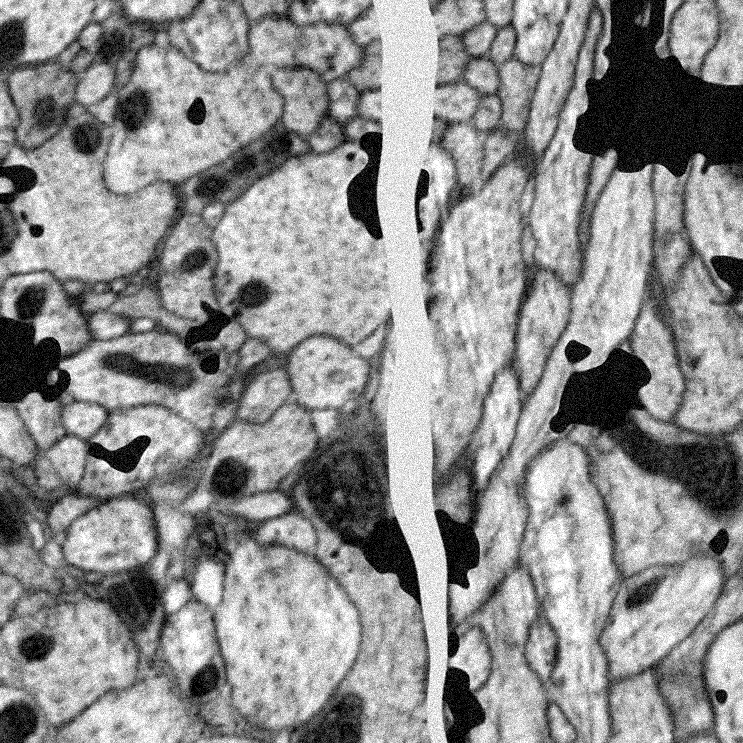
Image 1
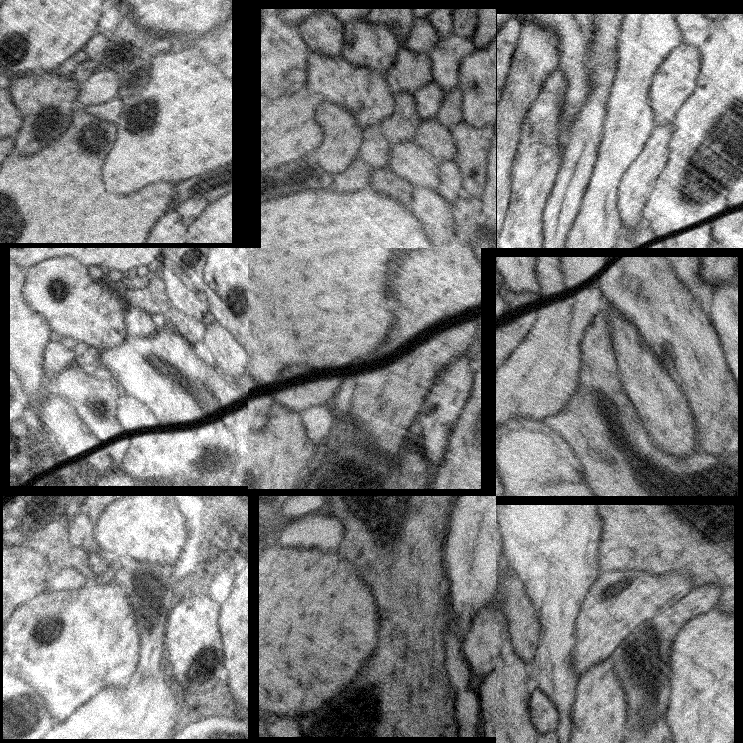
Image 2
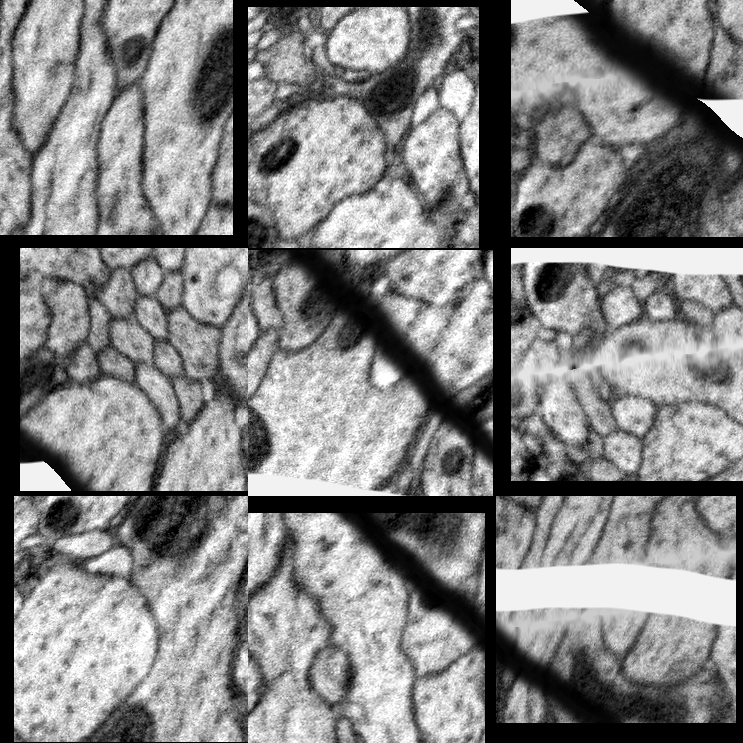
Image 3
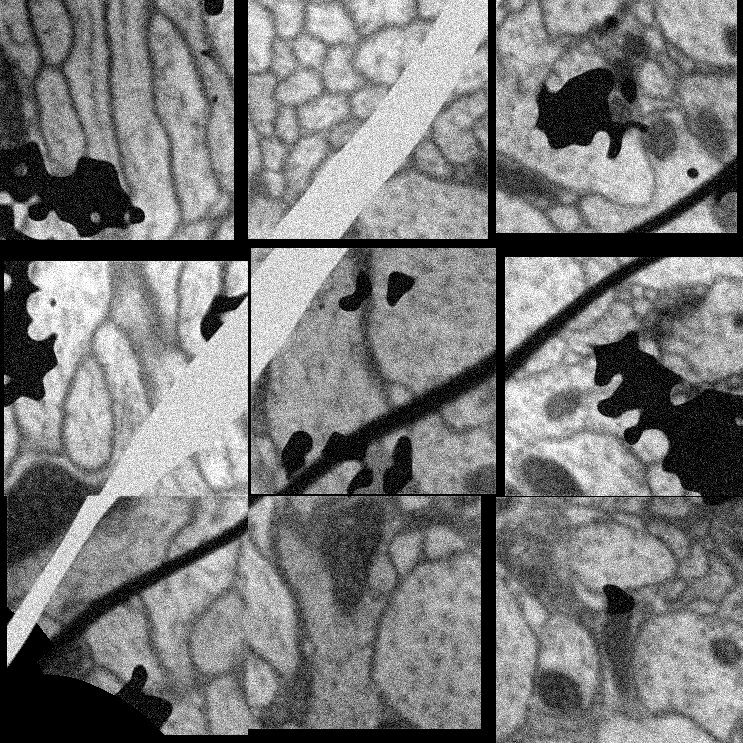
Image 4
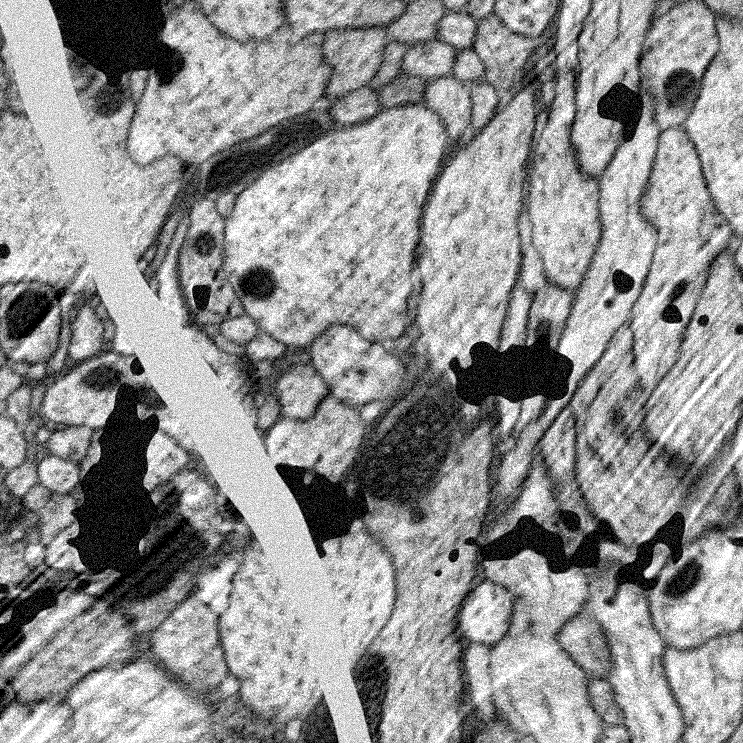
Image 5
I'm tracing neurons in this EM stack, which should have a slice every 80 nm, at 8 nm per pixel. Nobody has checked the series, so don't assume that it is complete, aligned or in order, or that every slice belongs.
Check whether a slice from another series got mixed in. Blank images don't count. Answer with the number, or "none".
none

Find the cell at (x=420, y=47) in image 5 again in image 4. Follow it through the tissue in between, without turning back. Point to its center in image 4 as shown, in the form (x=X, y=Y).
(x=327, y=111)

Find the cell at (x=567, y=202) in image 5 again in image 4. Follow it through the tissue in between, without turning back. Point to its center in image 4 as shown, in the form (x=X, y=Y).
(x=180, y=103)

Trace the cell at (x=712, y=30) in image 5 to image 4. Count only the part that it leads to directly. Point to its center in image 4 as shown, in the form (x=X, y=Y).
(x=48, y=18)

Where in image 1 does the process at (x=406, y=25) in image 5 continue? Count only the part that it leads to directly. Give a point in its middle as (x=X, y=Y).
(x=375, y=72)

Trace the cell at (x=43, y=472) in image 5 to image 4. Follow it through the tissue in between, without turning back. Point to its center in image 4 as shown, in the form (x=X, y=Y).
(x=668, y=488)

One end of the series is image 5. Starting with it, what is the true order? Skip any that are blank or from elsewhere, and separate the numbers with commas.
5, 3, 1, 2, 4

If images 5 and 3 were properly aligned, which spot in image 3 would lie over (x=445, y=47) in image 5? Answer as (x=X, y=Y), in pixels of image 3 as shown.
(x=139, y=326)

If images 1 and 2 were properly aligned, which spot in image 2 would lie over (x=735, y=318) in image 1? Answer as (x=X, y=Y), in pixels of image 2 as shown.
(x=689, y=291)

